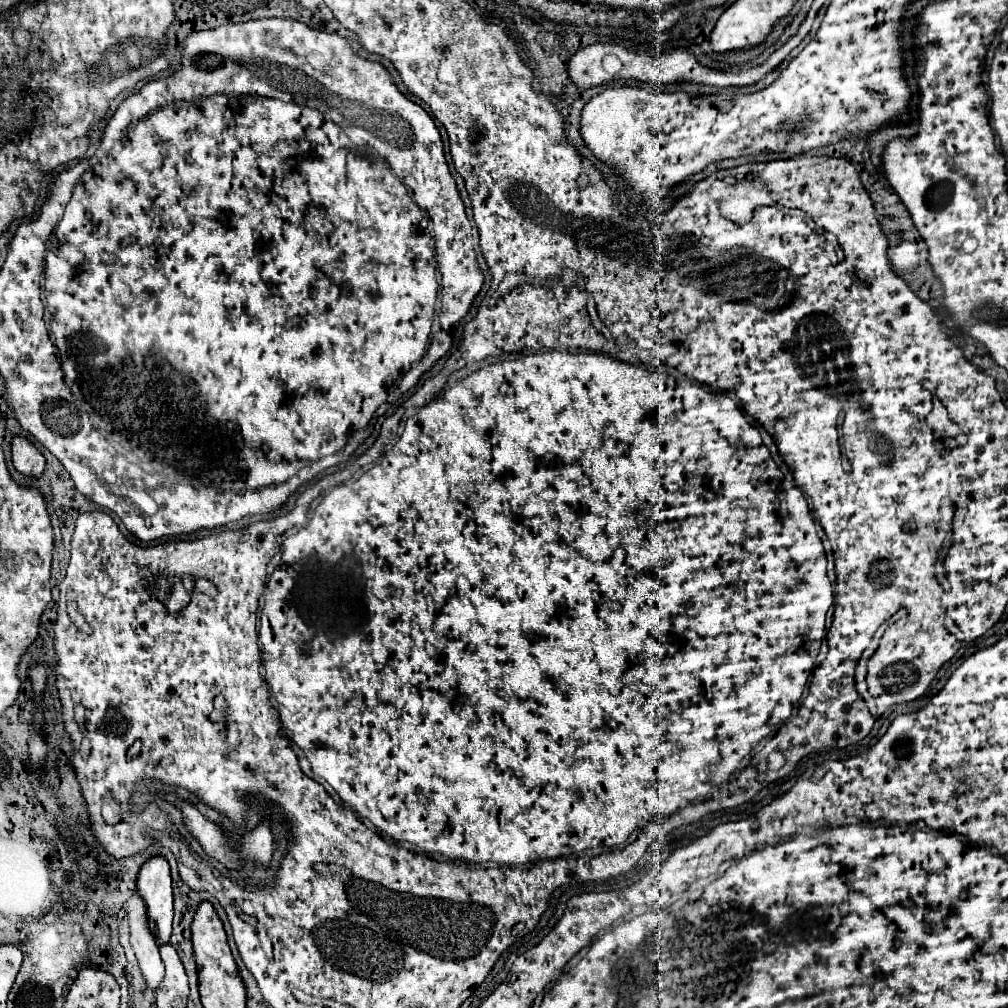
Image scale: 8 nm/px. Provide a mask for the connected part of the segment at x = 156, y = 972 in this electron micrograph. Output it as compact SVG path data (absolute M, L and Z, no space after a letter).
M134 892L134 896L126 902L126 914L128 914L128 926L130 926L130 944L138 958L140 970L148 986L156 990L164 976L164 964L158 954L156 938L148 926L146 904L138 892Z

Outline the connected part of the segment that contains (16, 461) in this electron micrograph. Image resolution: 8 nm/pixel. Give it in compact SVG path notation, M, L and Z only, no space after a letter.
M16 436L12 440L12 464L20 474L40 478L44 470L44 456L26 438Z

